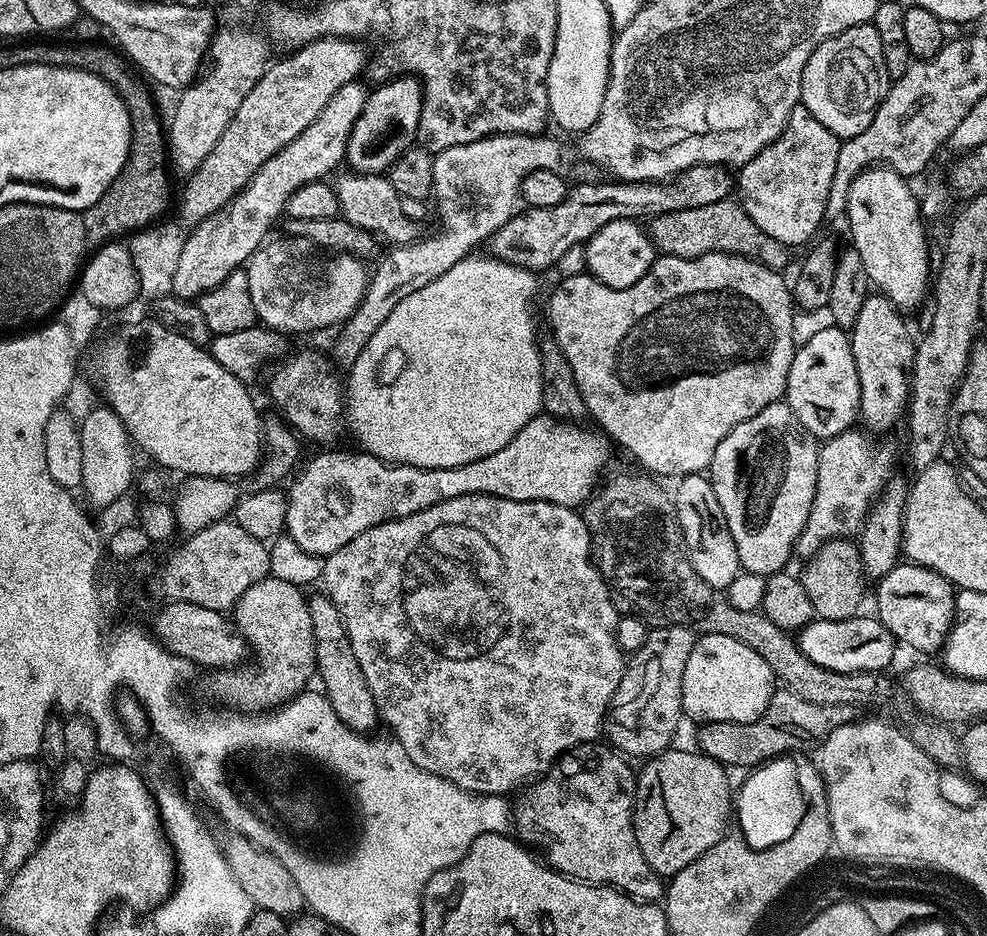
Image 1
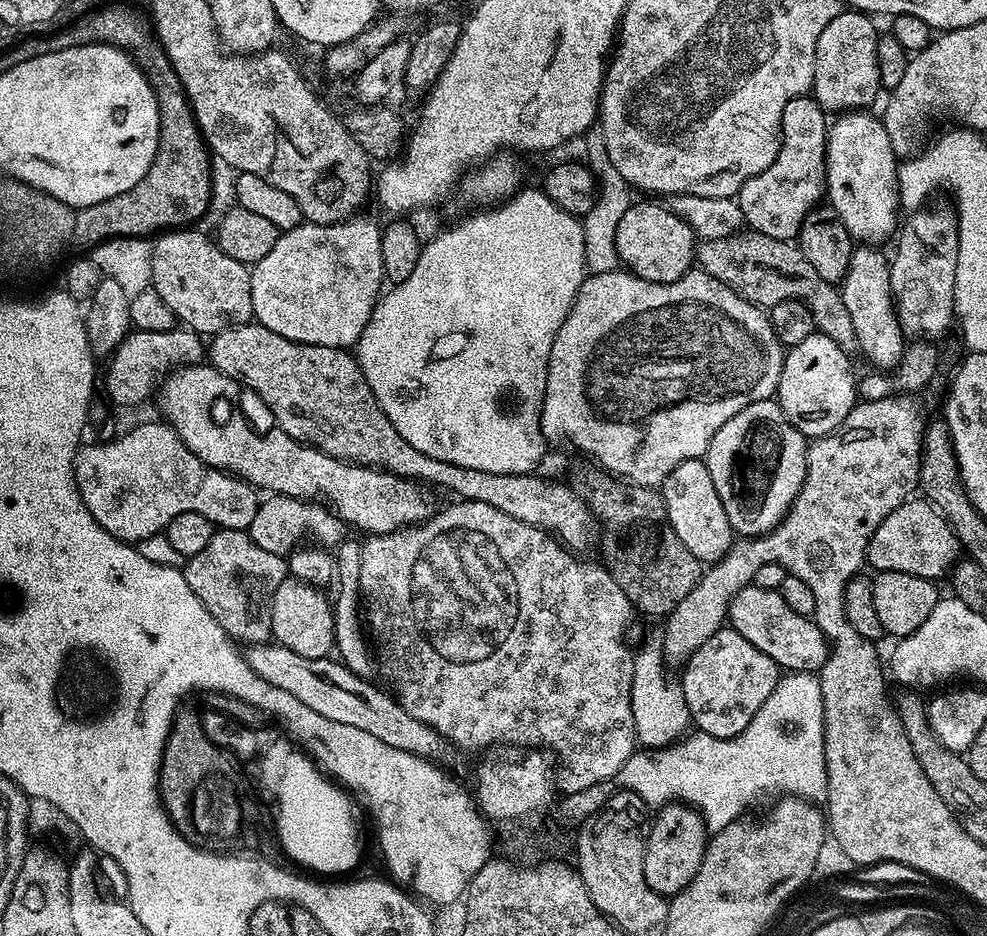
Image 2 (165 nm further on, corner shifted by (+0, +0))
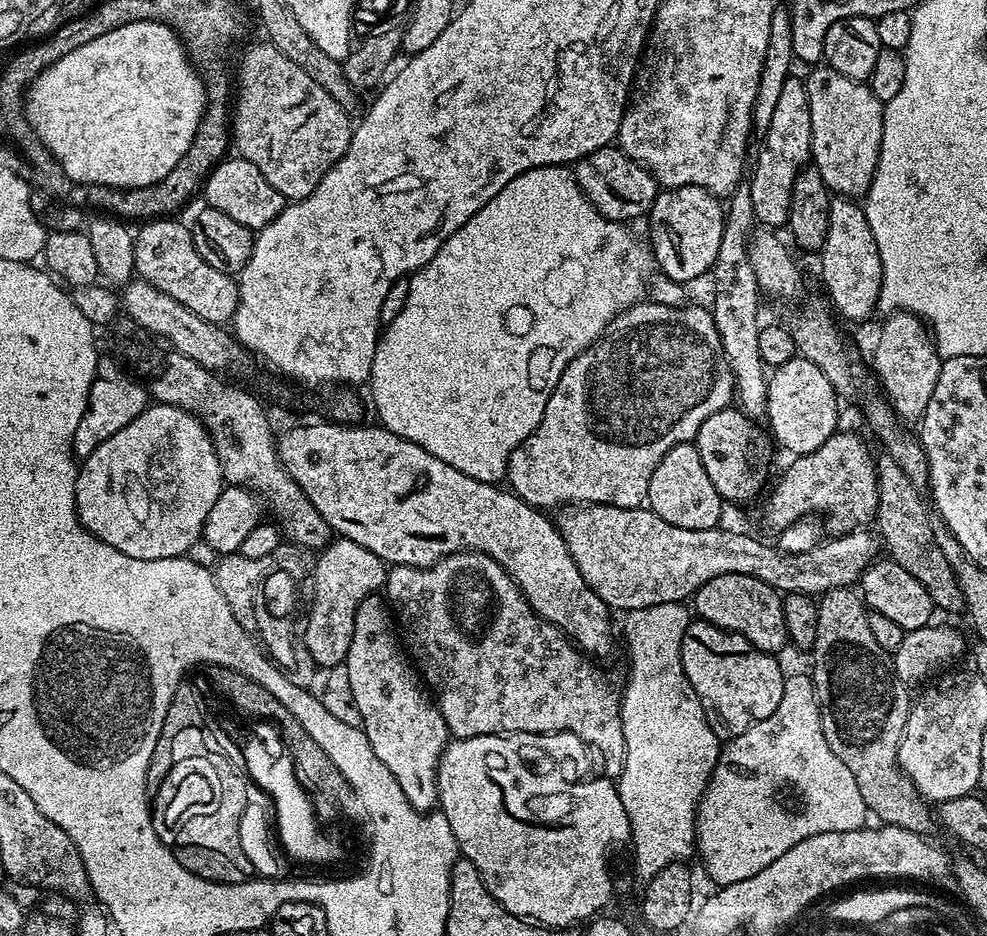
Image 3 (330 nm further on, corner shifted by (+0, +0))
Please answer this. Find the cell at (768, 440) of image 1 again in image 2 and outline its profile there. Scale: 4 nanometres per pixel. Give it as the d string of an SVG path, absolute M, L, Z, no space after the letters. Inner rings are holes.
M775 399L746 406L714 434L706 463L733 533L747 538L777 528L804 485L808 445L809 441L788 421Z

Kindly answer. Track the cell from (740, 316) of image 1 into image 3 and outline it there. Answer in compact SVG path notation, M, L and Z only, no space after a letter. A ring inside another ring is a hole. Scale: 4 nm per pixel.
M651 302L631 304L622 310L604 327L602 335L589 348L582 350L562 370L562 378L558 378L558 386L550 394L550 402L546 402L546 410L542 414L542 422L520 445L510 454L508 459L508 475L506 484L520 499L525 500L531 508L541 510L559 509L561 506L574 504L609 504L618 508L639 508L648 499L650 474L654 474L654 466L662 462L666 450L679 444L695 441L698 430L710 414L718 414L718 410L729 407L734 400L734 381L732 369L724 359L720 347L720 335L711 311L707 307L699 308L695 302L689 302L681 307L662 306Z

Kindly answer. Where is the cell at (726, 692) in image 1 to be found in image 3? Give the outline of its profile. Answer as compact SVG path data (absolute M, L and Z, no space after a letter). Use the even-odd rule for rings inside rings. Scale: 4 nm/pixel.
M699 618L689 623L682 638L682 670L690 686L694 686L694 694L698 694L702 702L702 710L706 714L706 722L710 722L710 730L714 730L721 742L730 741L738 734L750 730L750 726L770 718L770 714L778 710L778 702L782 702L786 672L780 669L776 659L773 653L754 647L747 638L736 632L728 632Z

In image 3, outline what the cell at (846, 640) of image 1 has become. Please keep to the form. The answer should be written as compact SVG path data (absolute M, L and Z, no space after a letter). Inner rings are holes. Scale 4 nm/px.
M722 574L718 578L710 578L710 582L696 592L694 603L695 615L699 619L744 636L763 652L779 653L779 648L789 643L781 593L758 578L746 574Z

